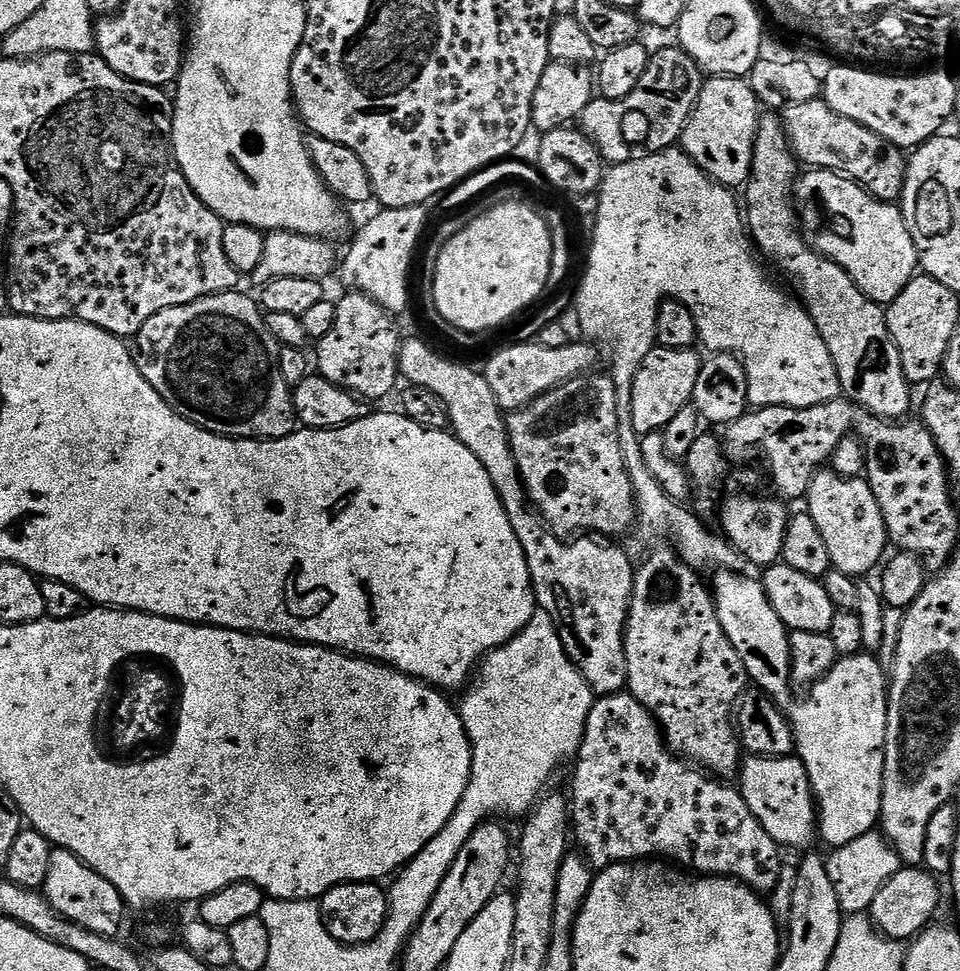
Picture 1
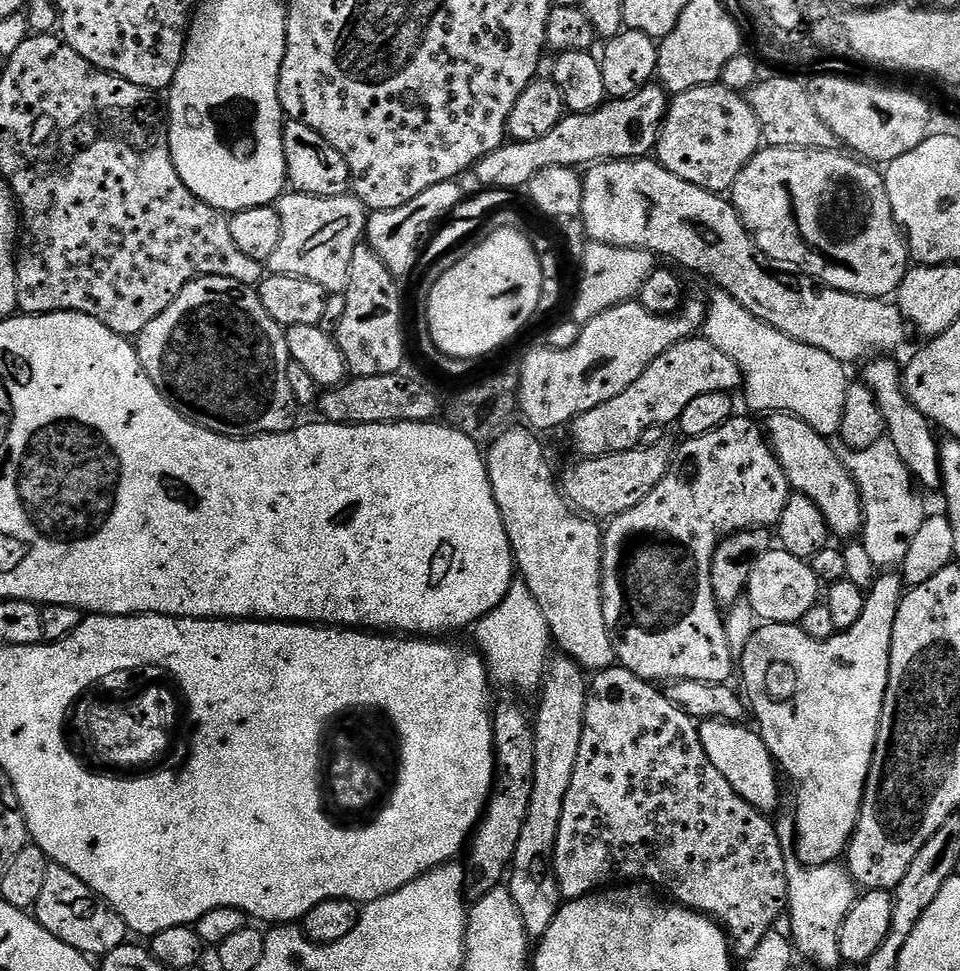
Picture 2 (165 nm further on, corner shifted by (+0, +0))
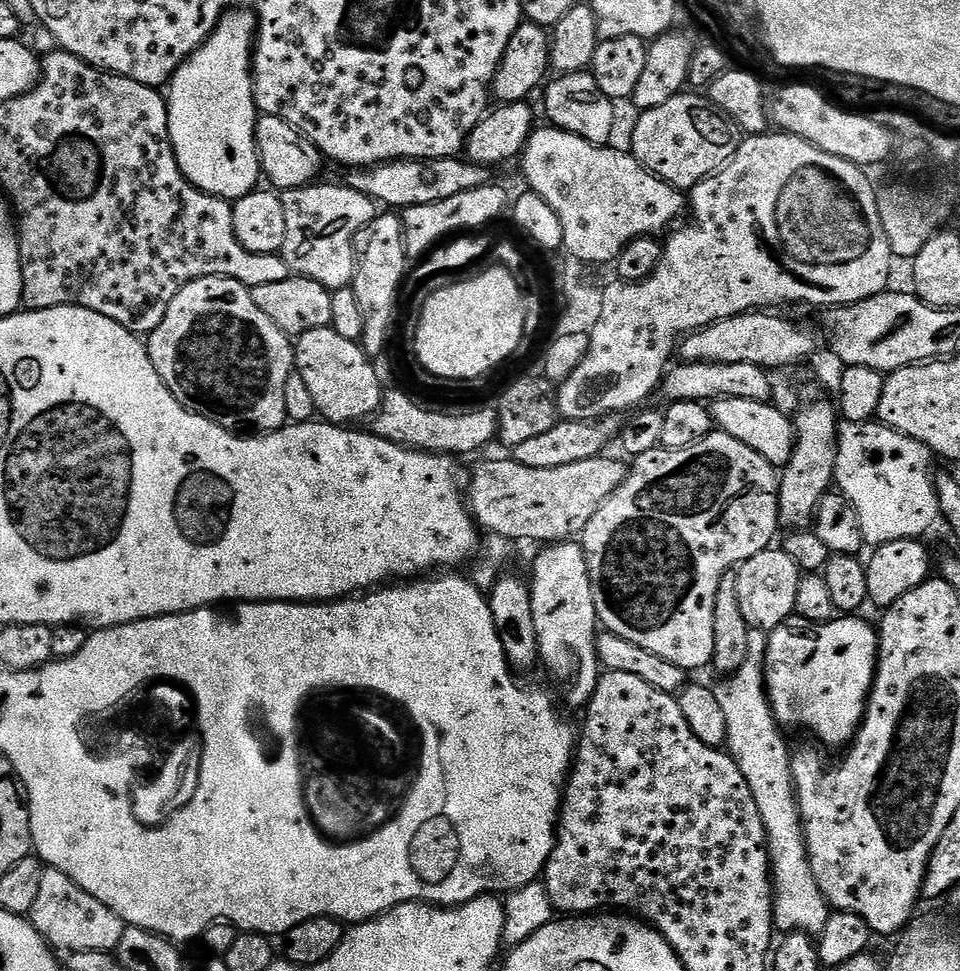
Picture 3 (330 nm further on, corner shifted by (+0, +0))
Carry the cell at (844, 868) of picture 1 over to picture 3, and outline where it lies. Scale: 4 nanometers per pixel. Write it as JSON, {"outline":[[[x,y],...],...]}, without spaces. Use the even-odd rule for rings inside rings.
{"outline":[[[750,628],[750,643],[746,662],[738,666],[714,691],[718,698],[718,706],[722,706],[722,714],[726,714],[727,751],[735,760],[738,770],[742,770],[742,778],[750,786],[750,794],[754,794],[754,802],[758,802],[758,814],[762,814],[764,829],[768,832],[768,858],[774,885],[772,902],[772,918],[777,933],[807,932],[809,936],[819,937],[826,926],[830,915],[828,899],[818,890],[818,882],[814,878],[814,870],[810,870],[808,847],[804,841],[804,821],[800,819],[800,807],[796,801],[796,787],[792,777],[792,752],[784,741],[785,733],[777,722],[772,706],[768,702],[768,689],[764,687],[764,663],[768,649],[768,632],[763,628]]]}

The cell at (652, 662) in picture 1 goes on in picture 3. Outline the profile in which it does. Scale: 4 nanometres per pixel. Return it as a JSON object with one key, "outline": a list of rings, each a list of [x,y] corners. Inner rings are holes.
{"outline":[[[714,430],[706,438],[702,438],[702,442],[694,442],[694,446],[686,446],[682,450],[659,447],[646,450],[646,454],[635,457],[622,486],[608,496],[606,502],[602,502],[598,514],[594,514],[590,522],[586,522],[586,530],[582,534],[582,547],[594,590],[597,621],[607,631],[618,634],[618,638],[626,638],[626,642],[634,642],[634,646],[642,646],[642,650],[650,650],[650,654],[658,654],[658,658],[674,662],[674,666],[682,666],[686,670],[704,667],[707,669],[714,658],[714,598],[718,598],[718,586],[724,576],[739,569],[741,564],[754,558],[754,554],[773,547],[775,540],[772,539],[780,528],[779,497],[780,478],[774,465],[766,462],[762,454],[750,450],[746,442],[738,442],[738,438],[730,438],[730,434],[719,430]]]}

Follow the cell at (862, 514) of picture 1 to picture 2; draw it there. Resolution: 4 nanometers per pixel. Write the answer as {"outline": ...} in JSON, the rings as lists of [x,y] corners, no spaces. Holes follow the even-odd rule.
{"outline":[[[786,412],[771,413],[767,420],[768,444],[786,474],[791,491],[810,498],[810,502],[814,502],[814,506],[822,510],[822,518],[826,518],[826,526],[833,537],[859,537],[864,526],[862,498],[854,478],[848,473],[841,453],[832,449],[833,441],[818,434],[818,430],[802,422],[802,418],[790,416]]]}

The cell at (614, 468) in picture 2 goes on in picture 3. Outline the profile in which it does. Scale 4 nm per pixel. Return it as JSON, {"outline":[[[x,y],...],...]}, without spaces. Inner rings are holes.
{"outline":[[[608,454],[586,458],[586,462],[570,462],[570,466],[554,466],[550,470],[534,470],[534,466],[522,466],[516,460],[488,460],[472,472],[472,481],[466,484],[466,503],[473,520],[485,533],[504,536],[506,539],[541,540],[541,545],[572,542],[586,530],[586,522],[598,514],[602,502],[620,486],[628,476],[629,465],[611,460]]]}

